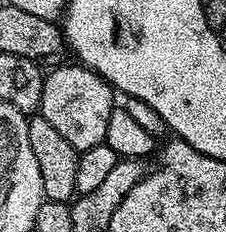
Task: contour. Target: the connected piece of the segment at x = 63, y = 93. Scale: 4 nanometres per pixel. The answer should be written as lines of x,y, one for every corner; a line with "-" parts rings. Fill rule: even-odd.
83,65
75,66
56,67
45,74
38,113
50,121
50,125
54,125
54,129
58,129
58,133
62,133
62,137
66,137
66,141
70,141
70,145
79,153
94,149
94,145
104,141
106,121
110,121
114,106
114,88
97,71

